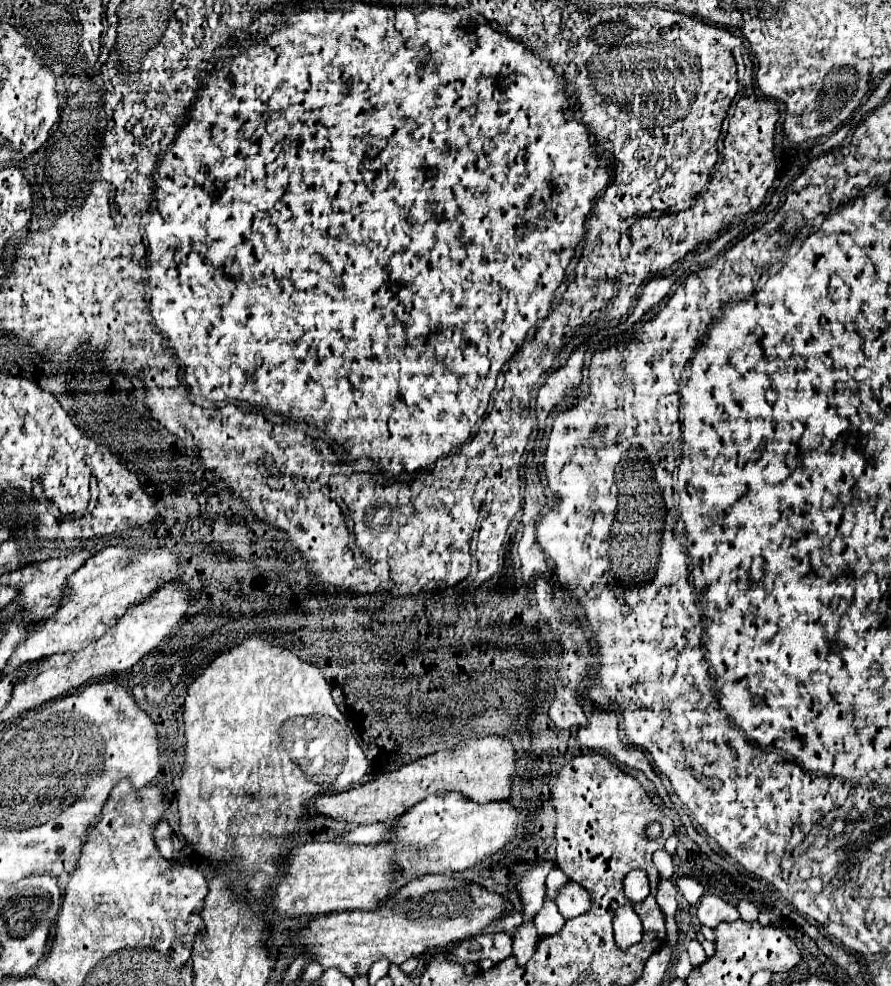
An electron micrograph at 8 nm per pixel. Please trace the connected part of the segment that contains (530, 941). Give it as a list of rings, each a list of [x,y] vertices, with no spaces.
[[[533,917],[531,921],[523,921],[523,925],[513,931],[513,955],[517,957],[519,963],[525,963],[529,955],[535,953],[537,941],[539,941],[539,935],[533,925]]]

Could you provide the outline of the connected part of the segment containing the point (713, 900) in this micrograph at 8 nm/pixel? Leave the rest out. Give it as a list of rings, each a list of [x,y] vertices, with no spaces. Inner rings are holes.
[[[707,895],[697,907],[697,917],[701,923],[723,923],[739,919],[739,911],[733,905],[725,903],[721,897]]]

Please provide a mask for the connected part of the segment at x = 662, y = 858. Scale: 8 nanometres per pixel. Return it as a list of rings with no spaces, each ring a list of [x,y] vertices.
[[[663,847],[657,849],[653,853],[653,863],[659,871],[659,875],[673,875],[673,861],[671,861],[671,853],[667,853]]]

